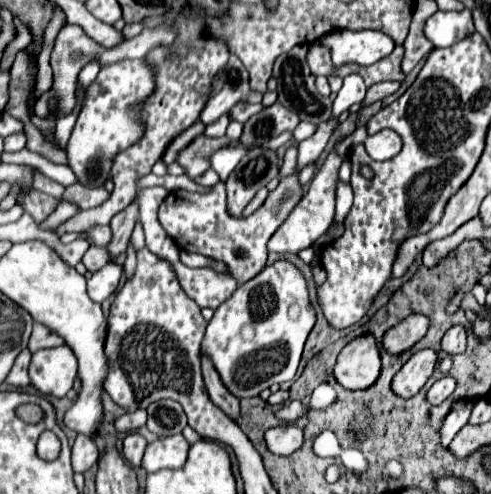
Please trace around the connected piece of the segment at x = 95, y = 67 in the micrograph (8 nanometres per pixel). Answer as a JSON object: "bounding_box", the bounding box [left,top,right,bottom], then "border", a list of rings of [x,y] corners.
{"bounding_box":[79,61,101,87],"border":[[[91,61],[91,63],[87,63],[87,65],[81,69],[81,73],[79,73],[79,83],[81,83],[83,87],[91,85],[91,81],[95,81],[99,69],[101,69],[99,61]]]}

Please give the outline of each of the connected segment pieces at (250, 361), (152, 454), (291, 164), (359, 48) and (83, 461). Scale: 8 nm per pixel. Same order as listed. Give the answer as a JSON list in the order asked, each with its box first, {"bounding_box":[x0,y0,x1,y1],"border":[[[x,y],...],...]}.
[{"bounding_box":[201,261,317,397],"border":[[[275,261],[251,281],[239,285],[237,291],[215,309],[201,343],[201,351],[213,359],[223,383],[227,389],[231,389],[231,393],[235,393],[235,397],[257,397],[263,389],[269,389],[275,383],[291,381],[295,377],[303,345],[315,321],[317,311],[309,301],[309,289],[303,273],[289,261]]]},{"bounding_box":[141,435,189,473],"border":[[[183,435],[161,437],[147,445],[141,465],[147,473],[155,473],[161,469],[179,469],[187,459],[187,451],[189,443]]]},{"bounding_box":[279,146,297,178],"border":[[[293,146],[289,147],[285,153],[283,164],[279,170],[279,177],[283,178],[295,172],[297,164],[297,149]]]},{"bounding_box":[321,29,395,67],"border":[[[367,29],[367,31],[335,31],[321,39],[325,47],[331,49],[335,67],[355,63],[361,67],[373,65],[379,59],[387,57],[395,43],[385,33]]]},{"bounding_box":[73,435,99,473],"border":[[[77,435],[75,445],[73,445],[73,471],[75,473],[85,473],[91,465],[95,465],[99,459],[99,449],[95,445],[95,441],[87,435]]]}]

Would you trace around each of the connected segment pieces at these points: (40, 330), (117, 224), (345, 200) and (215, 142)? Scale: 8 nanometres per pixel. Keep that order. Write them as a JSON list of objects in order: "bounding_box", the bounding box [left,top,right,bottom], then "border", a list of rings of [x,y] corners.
[{"bounding_box":[29,323,65,353],"border":[[[39,323],[33,325],[33,333],[31,333],[31,341],[29,341],[31,353],[45,349],[45,347],[59,347],[59,345],[65,345],[65,341],[57,333],[47,329],[45,325],[39,325]]]},{"bounding_box":[107,201,139,261],"border":[[[135,201],[119,211],[113,219],[111,219],[111,229],[113,229],[113,241],[107,245],[109,253],[111,253],[111,261],[115,255],[119,255],[121,251],[127,249],[129,245],[129,239],[131,239],[131,233],[133,233],[133,227],[139,223],[139,207],[135,205]]]},{"bounding_box":[333,183,353,225],"border":[[[337,183],[337,209],[335,209],[335,219],[333,223],[339,223],[343,225],[347,213],[351,211],[351,205],[353,205],[353,191],[349,185],[345,183]]]},{"bounding_box":[179,135,237,179],"border":[[[205,135],[197,137],[187,149],[181,151],[179,155],[179,165],[187,169],[187,177],[193,179],[197,175],[203,175],[207,169],[211,169],[211,155],[223,147],[231,147],[237,141],[231,141],[229,137],[219,137],[219,139],[209,139]]]}]

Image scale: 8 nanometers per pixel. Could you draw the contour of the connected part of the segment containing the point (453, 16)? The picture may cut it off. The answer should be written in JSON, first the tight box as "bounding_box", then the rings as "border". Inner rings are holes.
{"bounding_box":[425,11,475,47],"border":[[[437,11],[425,21],[425,37],[435,47],[449,47],[475,31],[471,11]]]}

